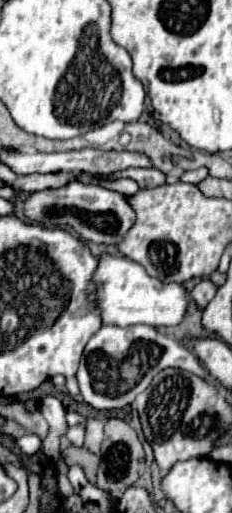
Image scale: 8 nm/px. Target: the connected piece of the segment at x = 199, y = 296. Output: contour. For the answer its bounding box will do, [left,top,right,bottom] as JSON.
[188,280,216,310]

